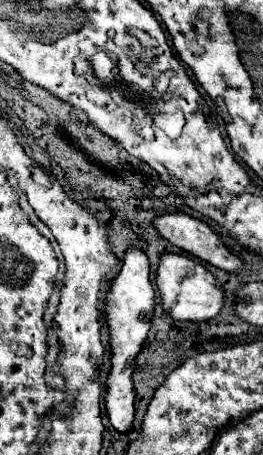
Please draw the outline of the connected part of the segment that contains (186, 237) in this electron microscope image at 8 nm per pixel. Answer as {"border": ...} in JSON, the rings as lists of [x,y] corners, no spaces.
{"border":[[[184,213],[158,215],[152,223],[162,239],[198,257],[200,261],[206,261],[230,273],[242,269],[242,259],[234,251],[230,251],[222,243],[220,235],[216,235],[206,223]]]}

